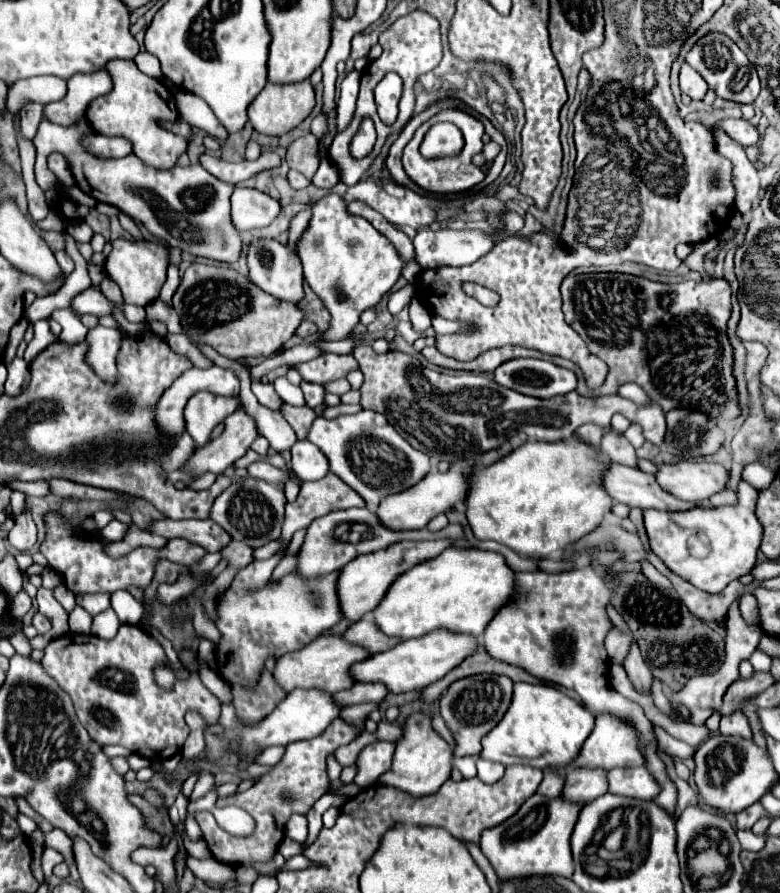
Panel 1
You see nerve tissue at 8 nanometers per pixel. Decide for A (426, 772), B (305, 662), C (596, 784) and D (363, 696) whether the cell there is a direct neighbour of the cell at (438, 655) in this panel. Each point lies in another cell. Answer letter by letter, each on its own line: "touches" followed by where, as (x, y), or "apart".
A: apart
B: touches (354, 663)
C: apart
D: touches (374, 683)

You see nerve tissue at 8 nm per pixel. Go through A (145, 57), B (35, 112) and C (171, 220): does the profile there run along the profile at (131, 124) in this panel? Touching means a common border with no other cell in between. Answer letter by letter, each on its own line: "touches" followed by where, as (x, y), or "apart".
A: touches (145, 73)
B: apart
C: touches (150, 165)

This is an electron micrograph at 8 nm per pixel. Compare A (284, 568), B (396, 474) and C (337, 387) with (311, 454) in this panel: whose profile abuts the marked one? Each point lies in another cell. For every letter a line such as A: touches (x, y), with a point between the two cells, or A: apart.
A: apart
B: touches (321, 452)
C: apart

